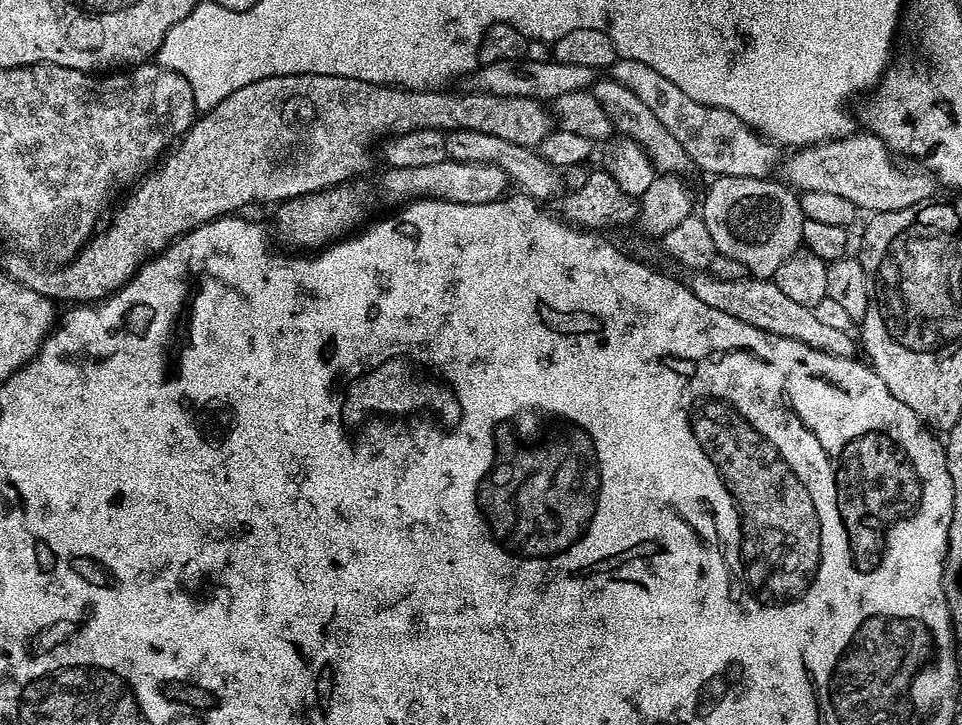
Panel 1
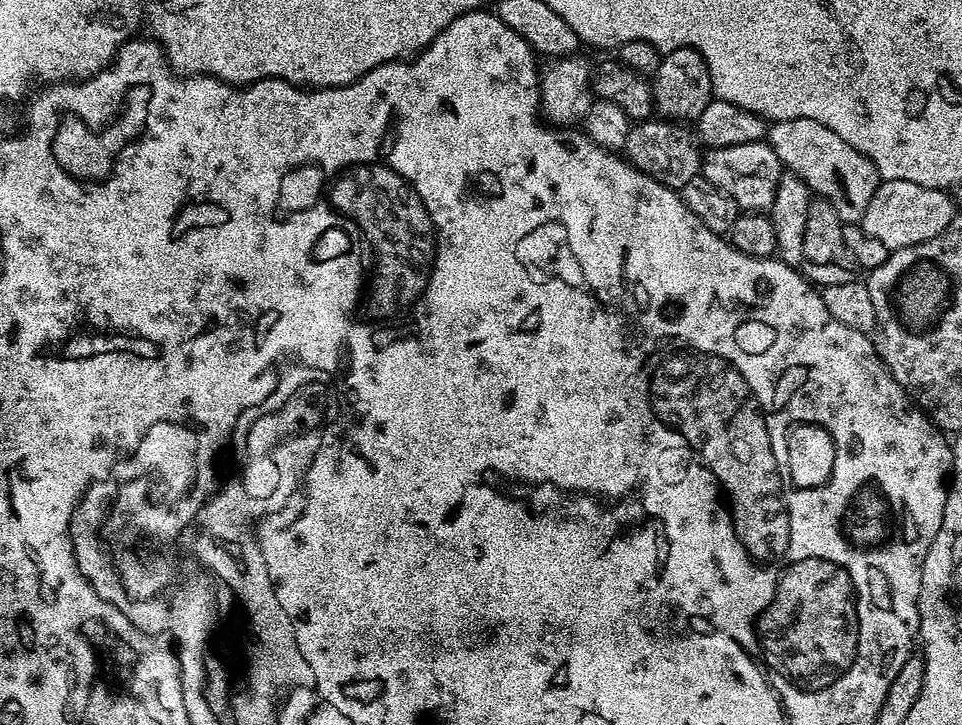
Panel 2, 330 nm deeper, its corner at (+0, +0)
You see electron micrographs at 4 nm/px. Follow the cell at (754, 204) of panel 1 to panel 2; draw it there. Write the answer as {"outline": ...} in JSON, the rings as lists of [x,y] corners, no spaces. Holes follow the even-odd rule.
{"outline":[[[757,142],[705,151],[702,156],[702,175],[732,198],[741,213],[767,213],[778,190],[782,165],[778,154],[774,154],[767,142]]]}

